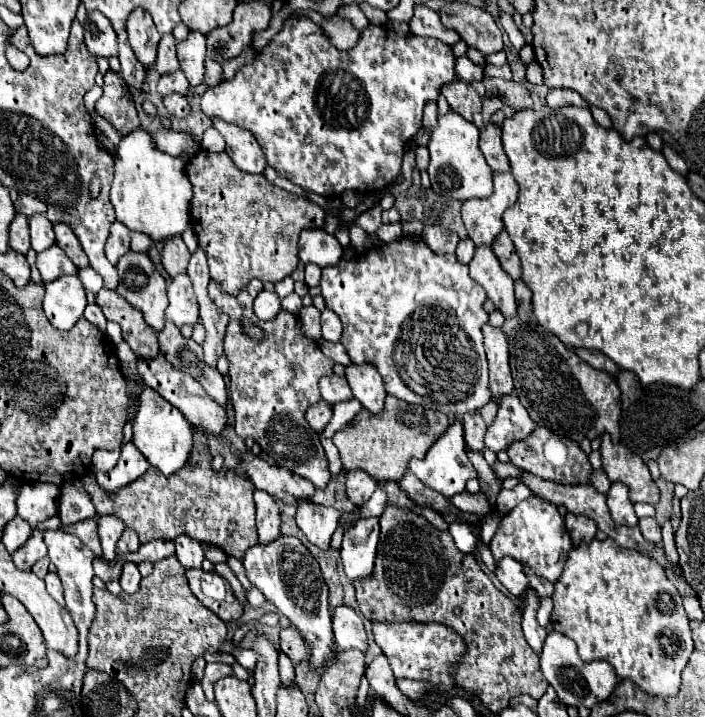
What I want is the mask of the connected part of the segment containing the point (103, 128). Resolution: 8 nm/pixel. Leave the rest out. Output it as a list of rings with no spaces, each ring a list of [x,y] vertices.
[[[95,111],[92,112],[90,116],[92,118],[92,124],[94,128],[96,130],[103,132],[113,143],[114,147],[117,148],[121,139],[121,136],[115,130],[113,125],[108,120],[98,115]]]

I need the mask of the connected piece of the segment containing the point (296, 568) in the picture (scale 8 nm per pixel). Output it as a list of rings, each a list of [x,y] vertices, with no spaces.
[[[280,536],[272,544],[252,546],[242,562],[250,582],[292,622],[292,626],[304,638],[310,670],[320,672],[328,668],[336,658],[332,616],[328,610],[328,586],[322,578],[318,562],[312,558],[306,546],[294,536]]]

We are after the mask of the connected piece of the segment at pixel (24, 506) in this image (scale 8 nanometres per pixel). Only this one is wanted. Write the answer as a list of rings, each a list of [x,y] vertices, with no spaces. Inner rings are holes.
[[[50,482],[22,484],[20,496],[18,496],[18,514],[32,526],[38,526],[38,522],[56,514],[58,492],[60,492],[60,486]]]

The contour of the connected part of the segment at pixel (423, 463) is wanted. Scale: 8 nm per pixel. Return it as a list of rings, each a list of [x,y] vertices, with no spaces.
[[[456,418],[454,424],[450,424],[450,430],[446,430],[446,432],[430,446],[430,452],[426,452],[426,456],[424,456],[422,460],[412,458],[412,460],[408,462],[408,470],[414,472],[424,486],[428,486],[428,488],[440,492],[440,494],[446,496],[446,498],[452,498],[454,494],[462,494],[466,482],[468,482],[472,476],[478,476],[478,474],[474,472],[474,466],[472,466],[472,462],[470,462],[468,456],[466,456],[466,442],[464,442],[464,430],[462,430],[460,418]]]

